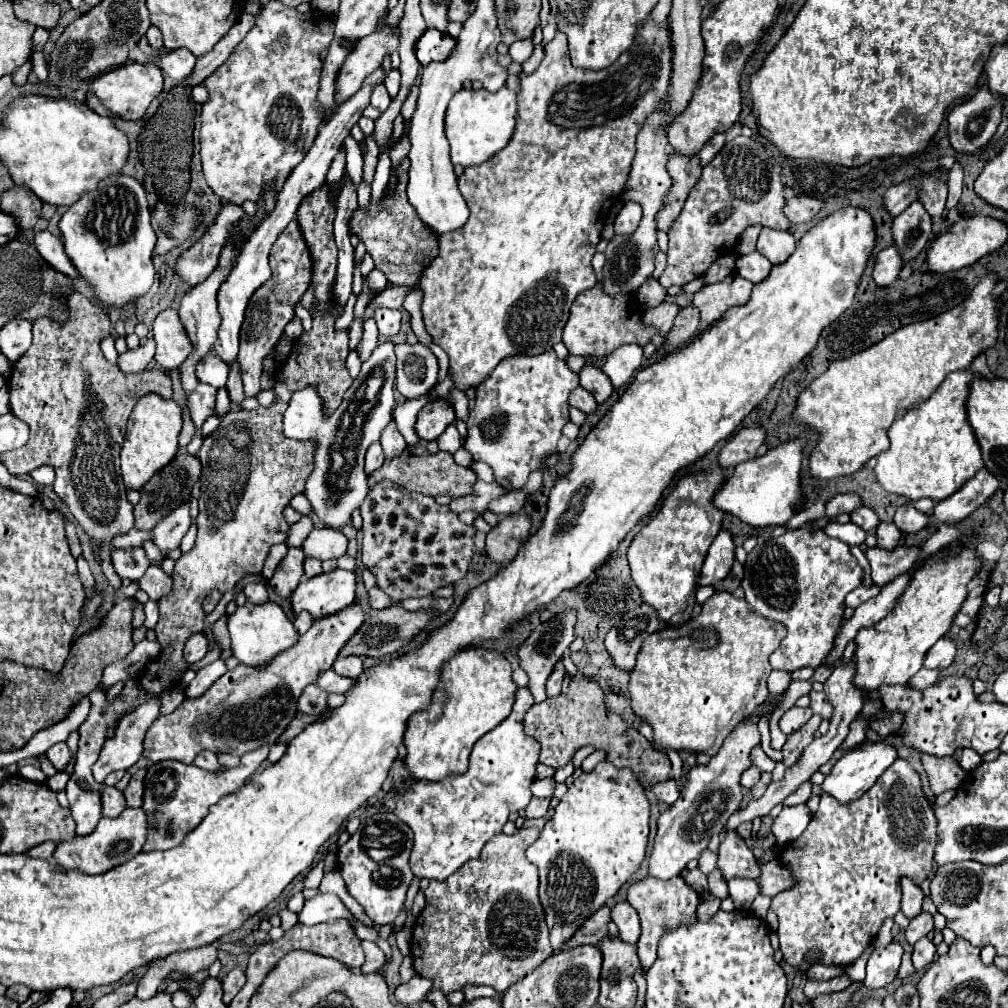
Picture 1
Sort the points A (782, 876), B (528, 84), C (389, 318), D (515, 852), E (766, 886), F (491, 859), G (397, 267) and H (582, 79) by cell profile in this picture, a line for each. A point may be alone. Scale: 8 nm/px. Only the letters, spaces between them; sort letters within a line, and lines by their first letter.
A E
B H
C
D F
G

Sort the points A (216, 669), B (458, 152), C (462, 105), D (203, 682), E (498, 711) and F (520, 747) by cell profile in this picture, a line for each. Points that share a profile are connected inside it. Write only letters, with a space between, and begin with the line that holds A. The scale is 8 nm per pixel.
A D
B C
E
F

